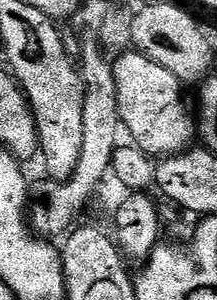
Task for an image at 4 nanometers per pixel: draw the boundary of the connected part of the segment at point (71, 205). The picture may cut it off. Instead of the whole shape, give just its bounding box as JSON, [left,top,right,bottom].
[29,41,123,240]

